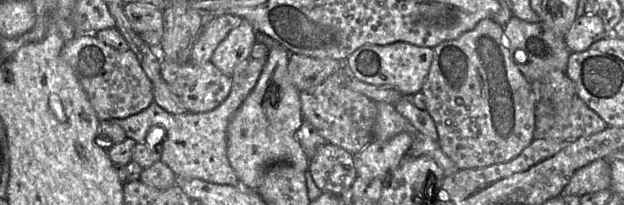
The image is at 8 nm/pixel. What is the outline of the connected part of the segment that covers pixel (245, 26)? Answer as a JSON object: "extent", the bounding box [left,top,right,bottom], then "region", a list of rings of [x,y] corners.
{"extent":[211,19,257,76],"region":[[[243,19],[215,49],[211,61],[225,75],[233,76],[234,71],[245,62],[257,41],[257,31],[251,22]]]}

